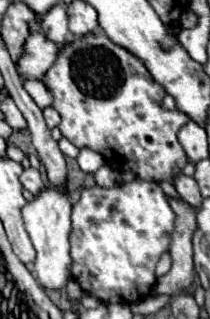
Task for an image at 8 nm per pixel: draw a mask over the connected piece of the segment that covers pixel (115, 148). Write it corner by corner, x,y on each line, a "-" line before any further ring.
90,33
84,37
78,37
62,47
62,51
56,57
56,63
46,71
42,79
52,93
52,107
60,113
62,121
58,129
62,135
74,143
76,147
88,147
104,157
104,161
124,173
132,171
136,179
142,181
174,181
182,173
182,167
188,163
188,157
178,143
176,135
182,125
188,123
188,117
178,111
166,111
162,109
162,99
164,99
164,89
158,85
144,63
136,59
132,53
122,49
120,45
112,43
106,35
102,33

